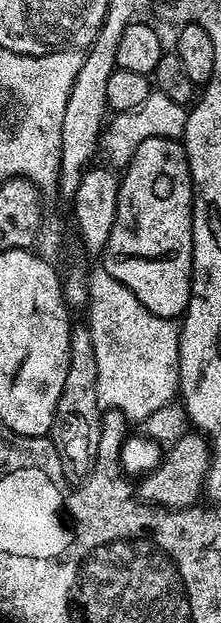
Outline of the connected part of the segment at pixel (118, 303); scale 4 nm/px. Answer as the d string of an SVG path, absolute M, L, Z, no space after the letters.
M104 269L90 270L89 306L87 326L91 333L91 341L95 345L95 361L99 365L99 381L97 392L101 398L102 408L121 412L126 420L142 421L151 416L157 409L169 405L179 391L179 361L181 360L181 329L172 319L151 313L111 273Z

